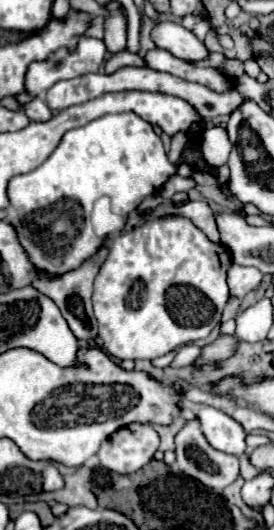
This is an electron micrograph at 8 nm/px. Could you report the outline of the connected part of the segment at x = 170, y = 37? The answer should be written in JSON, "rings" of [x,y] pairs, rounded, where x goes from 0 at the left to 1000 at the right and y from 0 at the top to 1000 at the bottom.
{"rings":[[[620,40],[569,43],[555,58],[555,74],[584,92],[606,92],[635,108],[657,108],[679,115],[737,115],[766,104],[752,85],[708,62]]]}

